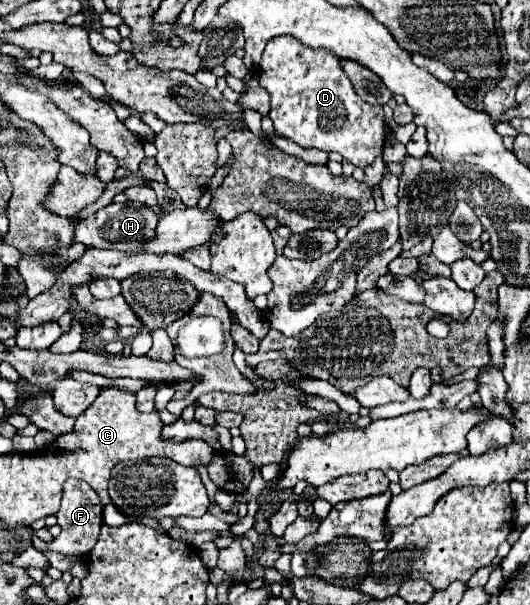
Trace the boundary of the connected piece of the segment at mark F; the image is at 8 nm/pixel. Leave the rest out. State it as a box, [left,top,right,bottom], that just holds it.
[32,479,102,555]

